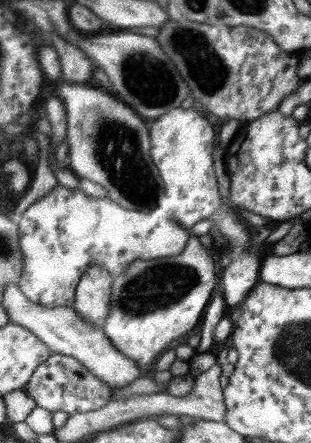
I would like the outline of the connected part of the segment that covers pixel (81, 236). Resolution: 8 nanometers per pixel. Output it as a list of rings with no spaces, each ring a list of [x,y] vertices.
[[[56,185],[50,193],[36,201],[17,219],[19,242],[23,251],[23,270],[18,285],[22,293],[34,303],[47,308],[70,307],[75,302],[75,289],[79,279],[91,265],[100,264],[114,277],[123,274],[134,260],[158,259],[180,255],[189,234],[176,220],[144,214],[120,207],[110,199],[94,199],[80,189]]]

